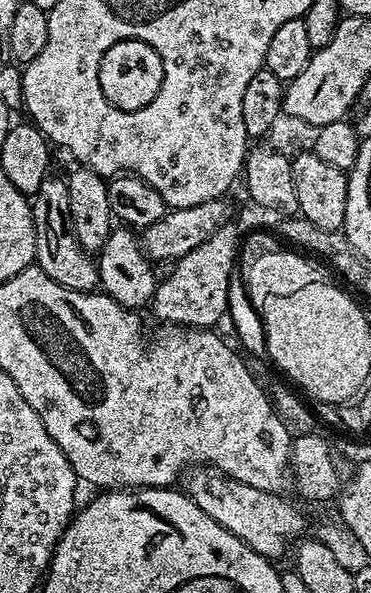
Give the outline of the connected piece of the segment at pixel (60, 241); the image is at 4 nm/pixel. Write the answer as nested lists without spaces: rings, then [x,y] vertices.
[[[49,177],[41,181],[41,189],[30,196],[29,202],[35,226],[35,263],[45,273],[49,273],[57,285],[65,285],[74,291],[96,290],[99,287],[99,268],[96,260],[83,250],[73,233],[66,178]]]

